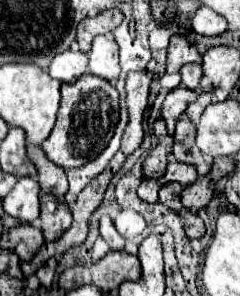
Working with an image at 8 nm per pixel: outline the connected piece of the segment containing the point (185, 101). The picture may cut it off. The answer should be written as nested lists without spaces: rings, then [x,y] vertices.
[[[184,86],[174,88],[174,92],[168,92],[164,104],[162,104],[162,120],[166,122],[166,130],[170,136],[174,136],[174,124],[178,120],[178,116],[188,108],[190,102],[194,102],[198,98],[196,90],[188,90]]]

